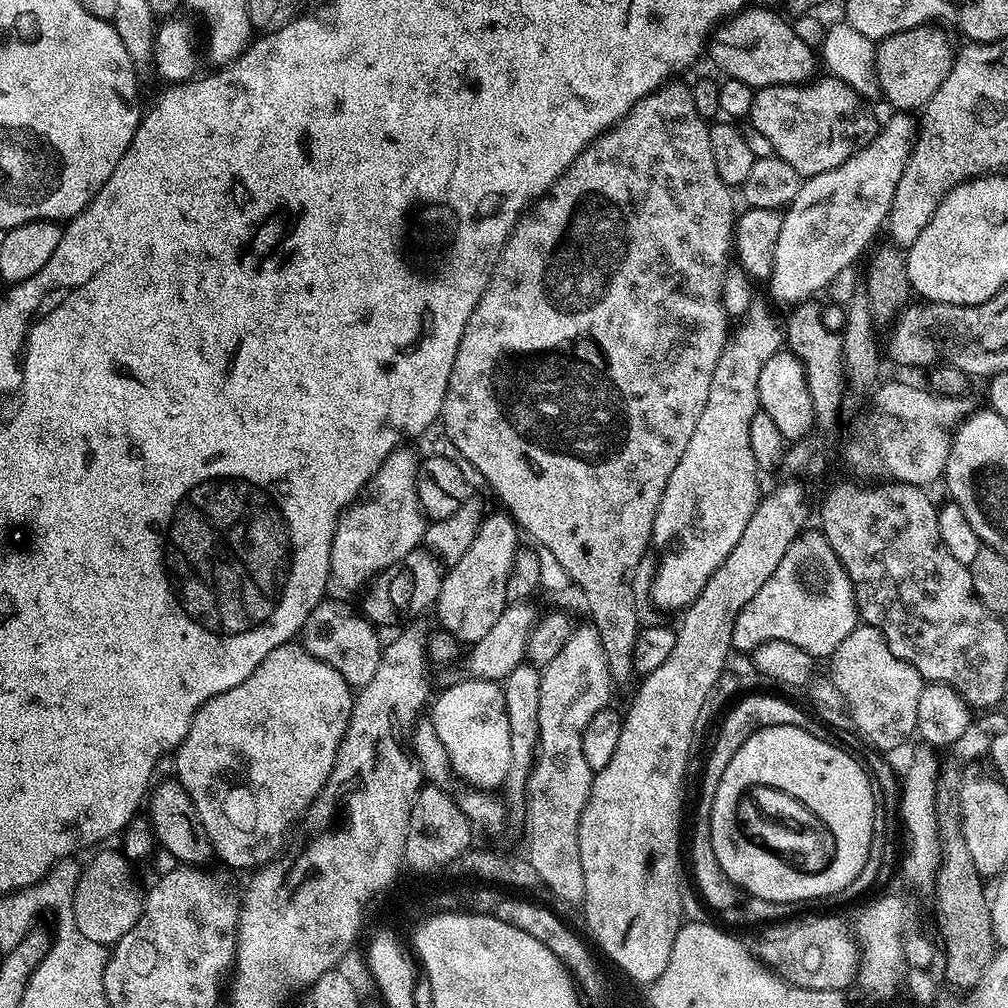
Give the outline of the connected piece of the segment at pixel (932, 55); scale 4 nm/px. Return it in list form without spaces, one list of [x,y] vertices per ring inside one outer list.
[[[934,26],[911,28],[899,32],[876,44],[876,82],[880,87],[881,97],[889,100],[896,110],[923,109],[924,105],[934,98],[934,90],[946,82],[946,74],[950,74],[954,59],[954,48]]]

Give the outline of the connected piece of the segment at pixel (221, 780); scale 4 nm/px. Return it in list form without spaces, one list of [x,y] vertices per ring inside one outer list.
[[[289,642],[270,650],[270,654],[266,654],[266,658],[262,658],[262,662],[258,662],[258,666],[250,674],[250,678],[246,678],[246,682],[210,698],[196,710],[186,738],[174,753],[174,759],[176,759],[174,776],[184,787],[186,794],[190,794],[190,802],[194,802],[194,810],[198,810],[198,818],[202,818],[202,826],[206,826],[206,834],[212,843],[212,851],[217,857],[221,856],[232,868],[259,870],[264,865],[273,863],[281,855],[279,852],[284,848],[284,839],[287,838],[292,823],[307,808],[311,809],[315,805],[320,791],[328,785],[332,768],[336,764],[336,751],[340,748],[340,743],[352,717],[353,699],[353,689],[343,680],[342,674],[338,670],[312,656],[299,643]]]

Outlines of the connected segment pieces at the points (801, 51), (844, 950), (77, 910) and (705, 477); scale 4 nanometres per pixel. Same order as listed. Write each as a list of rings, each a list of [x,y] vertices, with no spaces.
[[[753,6],[742,13],[737,13],[729,22],[723,23],[717,34],[711,39],[710,53],[712,60],[724,71],[725,77],[746,82],[751,88],[765,88],[775,84],[807,84],[817,75],[818,56],[814,48],[802,42],[795,33],[793,25],[766,8]]]
[[[812,916],[809,920],[801,919],[797,928],[789,930],[785,936],[777,940],[764,940],[760,944],[759,959],[775,975],[779,976],[785,983],[791,984],[793,988],[809,988],[810,990],[822,990],[823,992],[834,992],[847,989],[847,984],[853,983],[856,976],[856,965],[858,963],[858,949],[856,947],[850,928],[843,924],[836,916]]]
[[[101,849],[100,854],[96,855],[94,860],[88,865],[83,867],[80,873],[78,886],[75,887],[74,894],[74,918],[75,925],[78,926],[78,930],[90,942],[98,942],[99,945],[104,947],[114,946],[117,941],[122,939],[129,930],[131,930],[141,916],[141,910],[143,908],[143,891],[139,890],[133,876],[131,863],[125,859],[123,853],[119,851]]]
[[[748,320],[740,328],[740,333],[733,335],[724,345],[724,352],[714,366],[714,378],[710,382],[710,398],[696,420],[694,434],[678,462],[674,474],[666,482],[662,502],[654,514],[654,530],[651,547],[656,552],[656,577],[652,580],[652,604],[664,612],[676,612],[688,607],[702,594],[702,586],[710,582],[710,574],[726,562],[726,554],[734,550],[746,522],[756,513],[756,506],[762,499],[760,492],[761,473],[754,462],[754,450],[750,450],[750,422],[754,414],[760,411],[758,398],[758,374],[762,366],[774,358],[774,354],[785,347],[786,337],[781,325],[772,320]]]

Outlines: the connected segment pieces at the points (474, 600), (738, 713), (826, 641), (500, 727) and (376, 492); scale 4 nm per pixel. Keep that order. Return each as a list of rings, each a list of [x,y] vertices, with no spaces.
[[[497,510],[489,516],[487,513],[481,519],[474,542],[470,542],[470,550],[462,554],[462,562],[443,573],[434,610],[444,619],[443,631],[449,637],[478,641],[501,617],[508,604],[506,578],[510,578],[510,566],[514,566],[514,554],[521,543],[519,535],[516,521],[507,512]]]
[[[764,692],[742,696],[723,713],[725,716],[720,724],[720,733],[717,734],[716,741],[708,752],[708,761],[704,764],[704,777],[700,780],[700,797],[696,800],[696,817],[692,820],[692,876],[696,879],[696,888],[700,891],[701,898],[720,914],[727,914],[731,908],[738,906],[742,899],[741,888],[728,877],[722,866],[718,866],[718,857],[715,856],[712,845],[712,803],[718,790],[718,782],[726,766],[730,766],[730,758],[734,758],[742,742],[746,742],[746,738],[750,738],[760,728],[794,726],[815,736],[824,736],[826,732],[822,725],[815,724],[798,705],[791,704],[780,696],[767,696]]]
[[[808,530],[794,541],[790,550],[786,550],[770,582],[766,582],[766,586],[762,586],[762,590],[758,590],[758,594],[754,594],[754,598],[750,598],[750,602],[738,614],[732,635],[732,646],[737,653],[740,651],[750,654],[766,642],[781,640],[794,642],[794,646],[802,646],[802,650],[809,652],[813,658],[828,658],[834,650],[838,650],[842,638],[846,638],[846,634],[853,632],[857,626],[856,595],[842,562],[834,554],[823,531]]]
[[[465,679],[450,685],[440,697],[435,697],[430,708],[430,718],[434,722],[434,730],[438,730],[438,738],[442,738],[442,746],[446,746],[446,754],[450,754],[453,771],[473,787],[496,790],[504,779],[509,779],[512,771],[510,722],[506,722],[504,689],[494,680]]]
[[[401,446],[384,459],[368,483],[366,495],[357,499],[336,523],[330,546],[330,576],[344,588],[363,589],[385,568],[421,547],[426,517],[420,511],[416,493],[418,456],[408,448]]]

